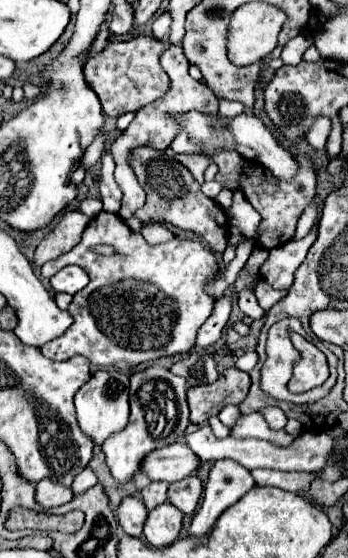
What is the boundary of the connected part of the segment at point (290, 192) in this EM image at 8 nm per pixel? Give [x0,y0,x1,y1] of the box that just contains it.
[213,150,317,250]

